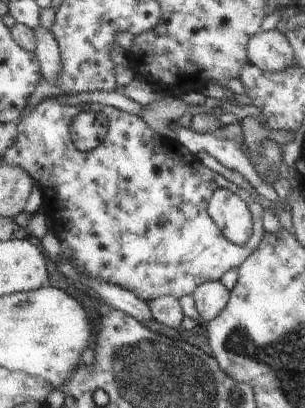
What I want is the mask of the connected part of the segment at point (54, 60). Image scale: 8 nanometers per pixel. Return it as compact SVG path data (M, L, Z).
M40 24L34 29L37 37L37 51L43 77L51 84L56 84L62 69L61 49L51 29Z

